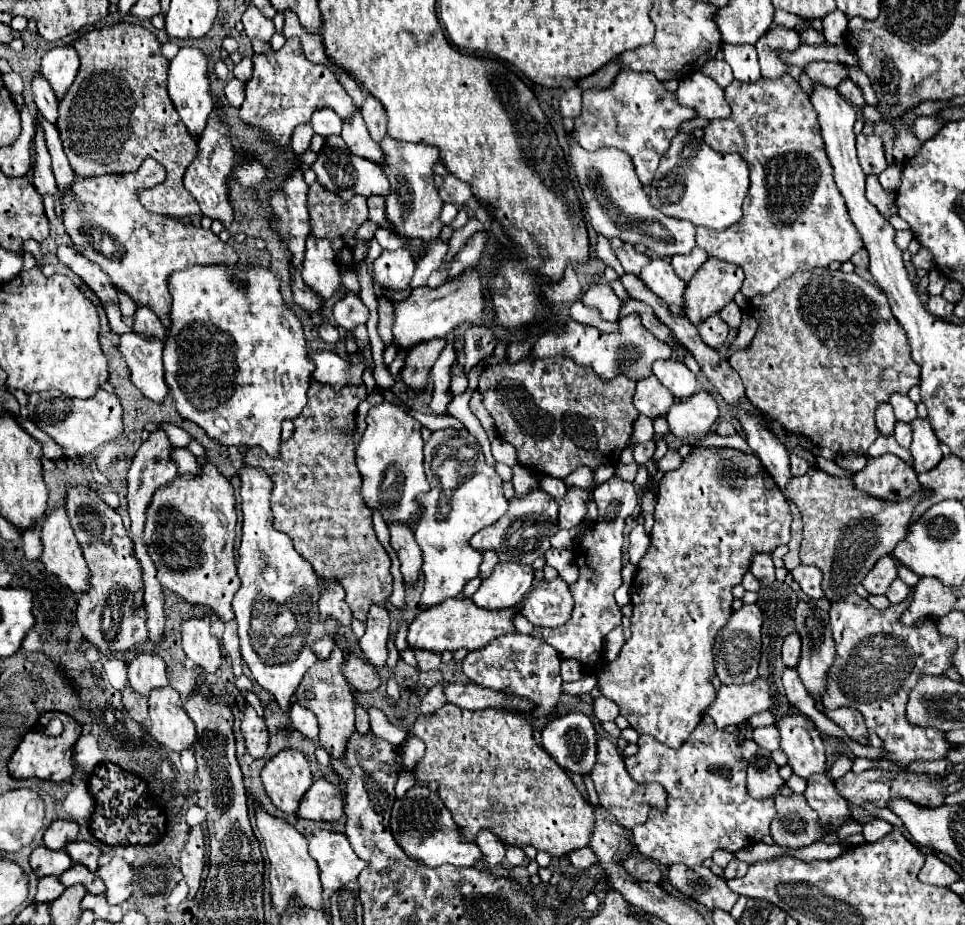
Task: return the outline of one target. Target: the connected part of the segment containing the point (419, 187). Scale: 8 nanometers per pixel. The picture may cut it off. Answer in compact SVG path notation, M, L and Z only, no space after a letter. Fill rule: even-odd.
M385 138L381 142L381 148L385 152L385 166L383 172L389 178L391 190L385 198L385 218L389 222L389 228L379 228L375 232L375 240L385 250L407 250L411 256L421 260L429 252L429 244L439 240L441 228L445 226L439 220L439 210L443 206L443 200L437 194L435 182L433 182L433 164L439 160L437 148L431 148L427 144L413 144L413 142L395 142L393 138ZM407 240L421 240L421 250L413 250Z

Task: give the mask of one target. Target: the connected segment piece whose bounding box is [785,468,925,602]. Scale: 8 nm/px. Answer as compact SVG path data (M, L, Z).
M811 468L801 478L791 478L785 496L795 502L803 518L801 564L817 566L823 572L821 586L829 602L853 594L875 562L893 552L897 542L907 536L907 524L915 504L925 498L921 492L897 504L867 498L849 478L837 478L817 468Z

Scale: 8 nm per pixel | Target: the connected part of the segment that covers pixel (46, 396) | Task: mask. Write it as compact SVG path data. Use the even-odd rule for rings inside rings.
M99 390L95 396L87 400L67 398L59 392L39 392L27 396L27 410L29 420L49 434L67 456L83 456L91 454L97 446L115 440L123 432L123 410L121 402L115 394Z

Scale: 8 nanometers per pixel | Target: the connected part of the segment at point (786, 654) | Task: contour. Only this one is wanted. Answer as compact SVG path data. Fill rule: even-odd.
M793 632L783 642L783 664L787 668L795 668L799 664L799 654L801 654L801 638L797 632Z

